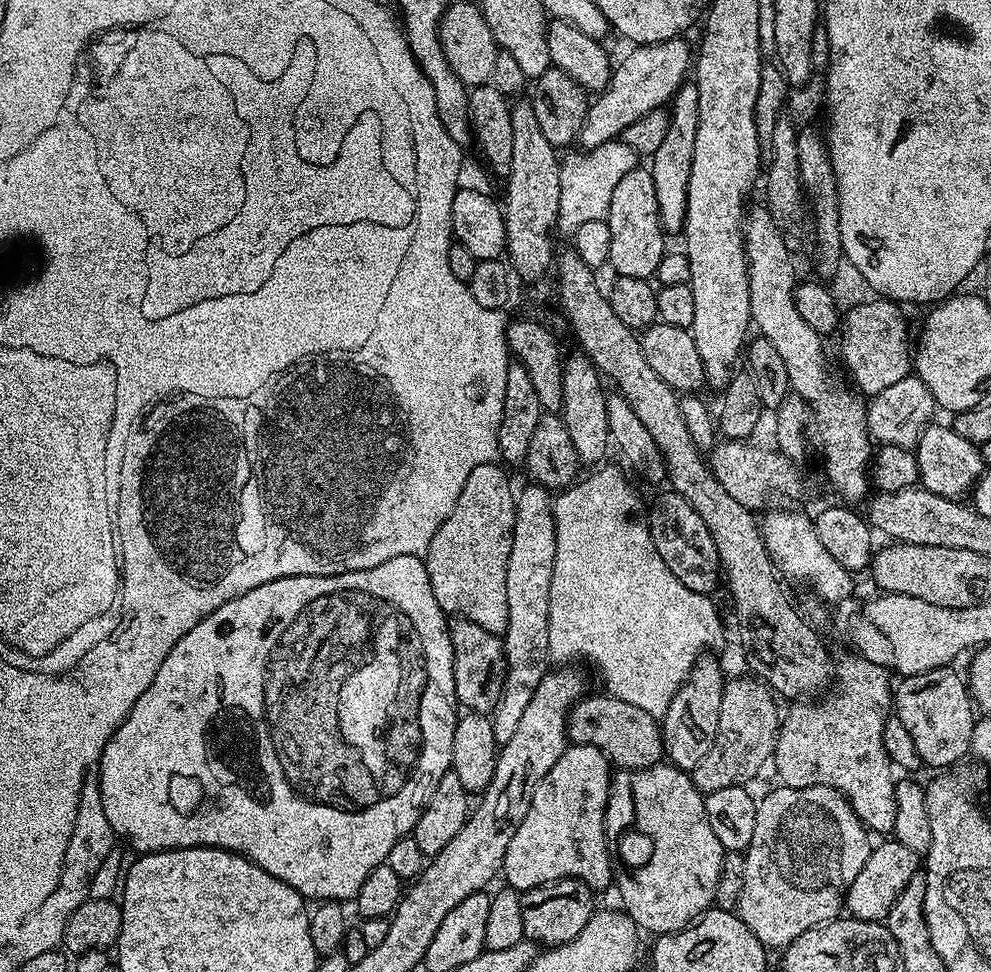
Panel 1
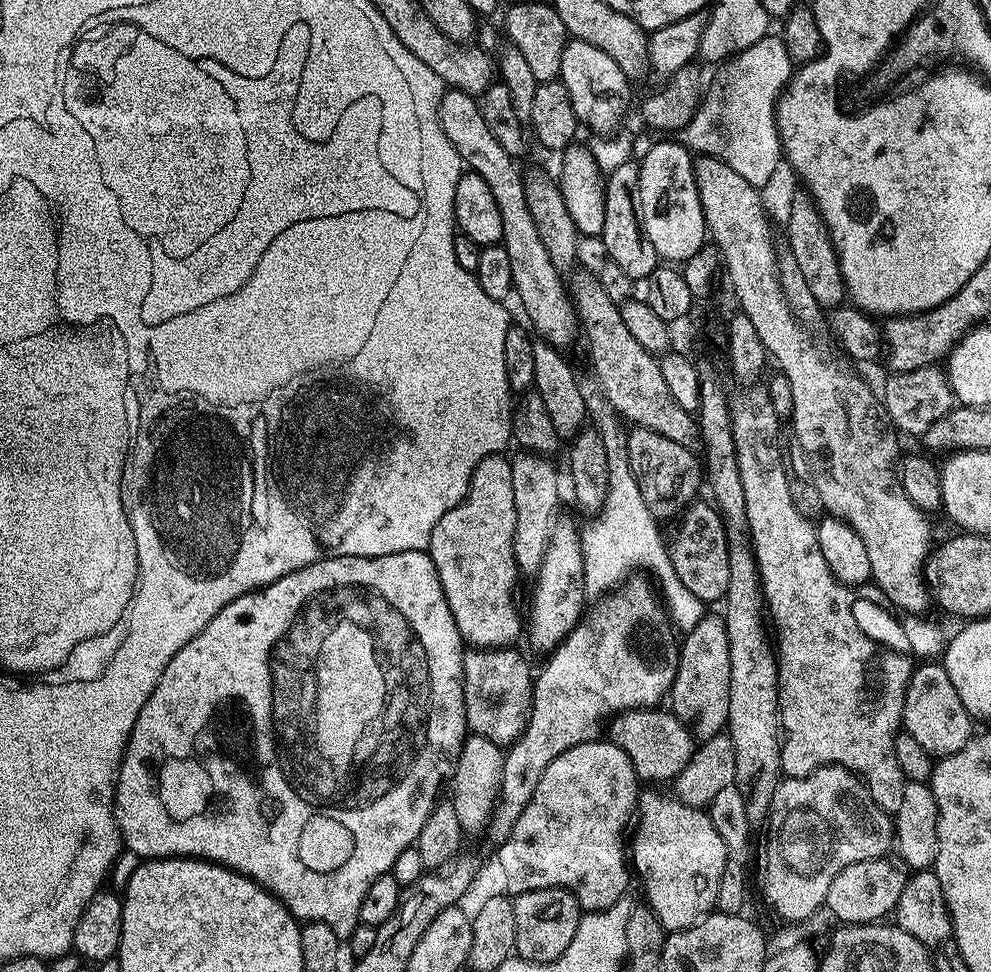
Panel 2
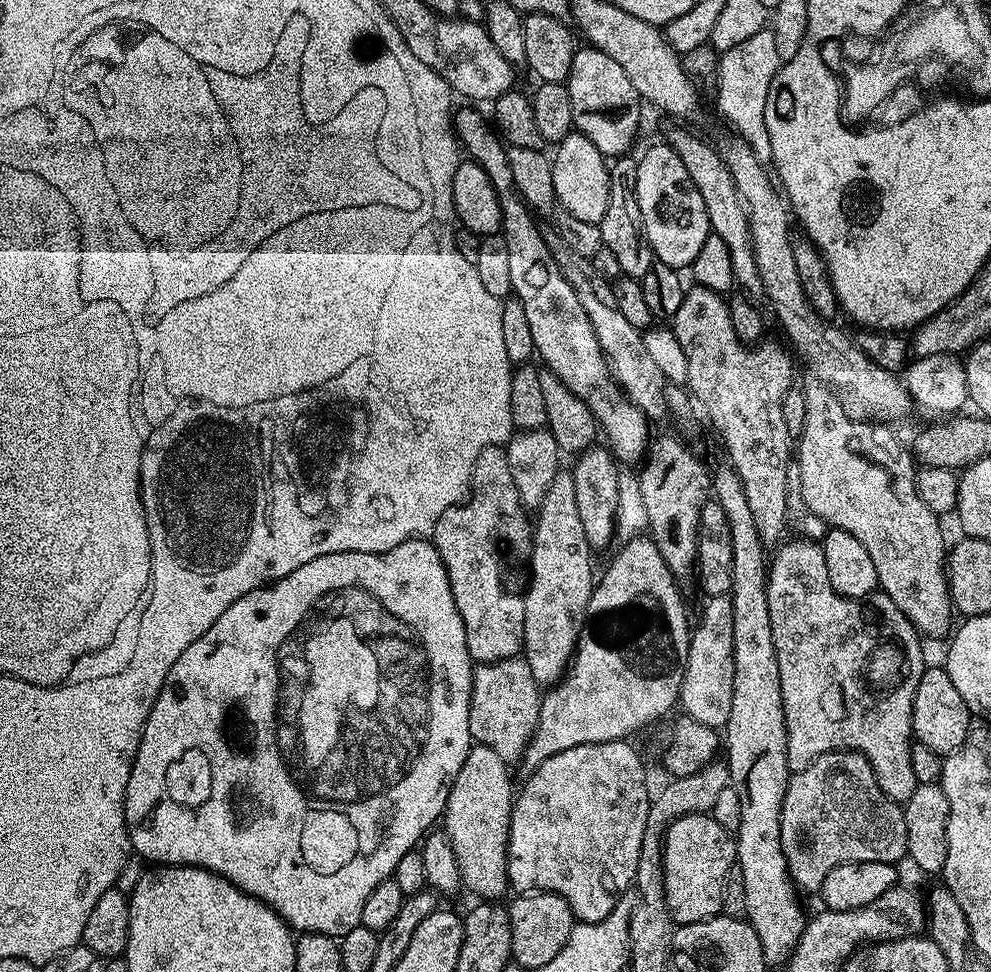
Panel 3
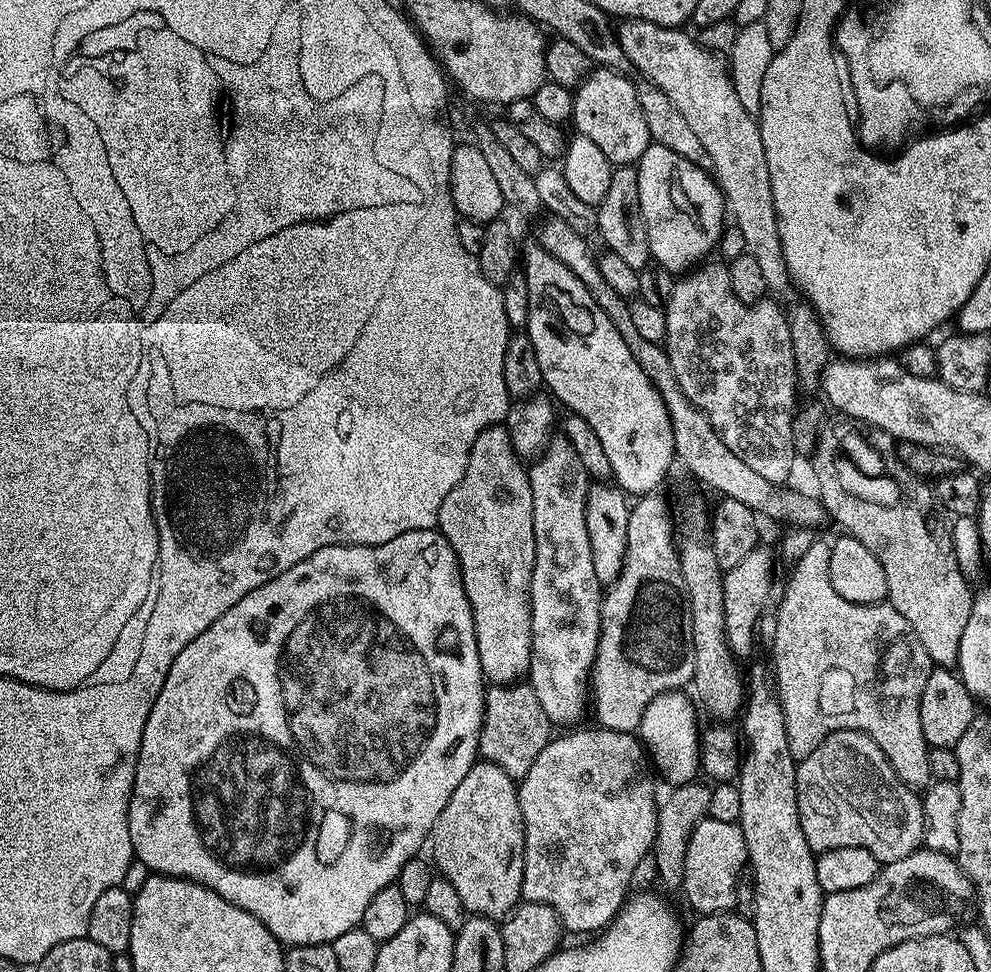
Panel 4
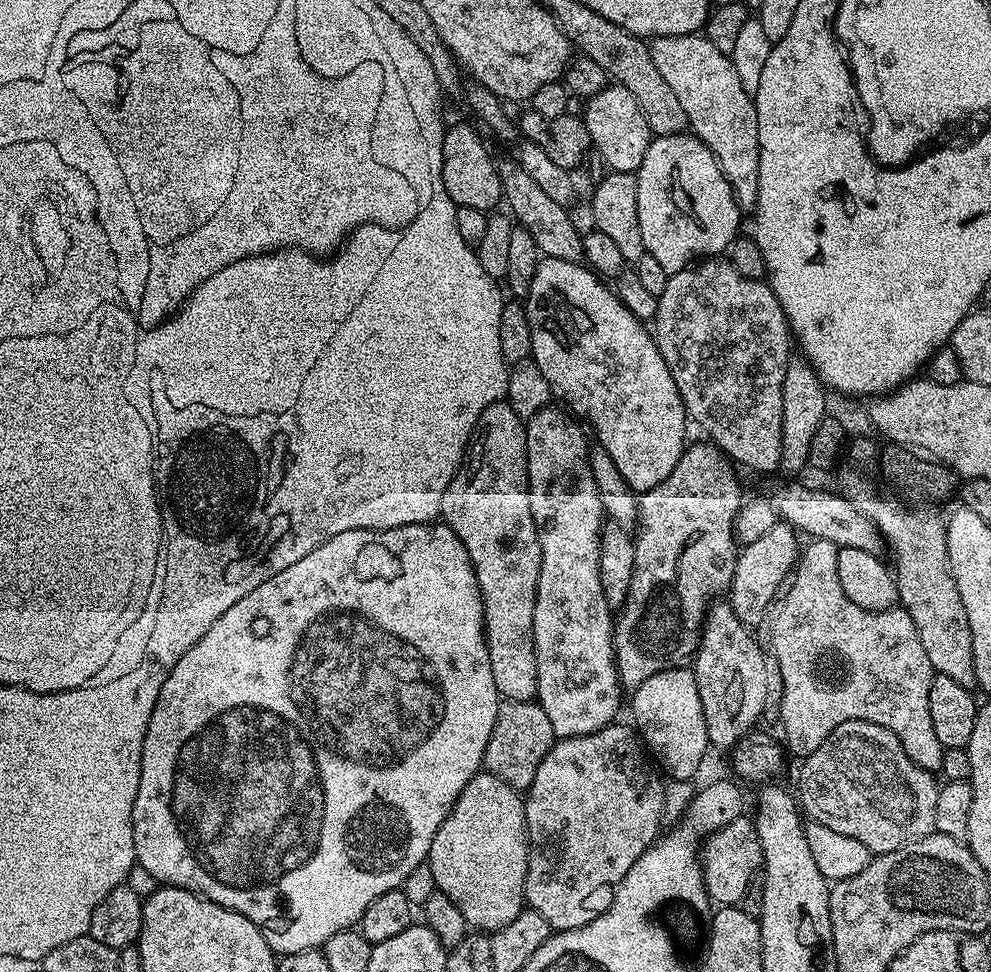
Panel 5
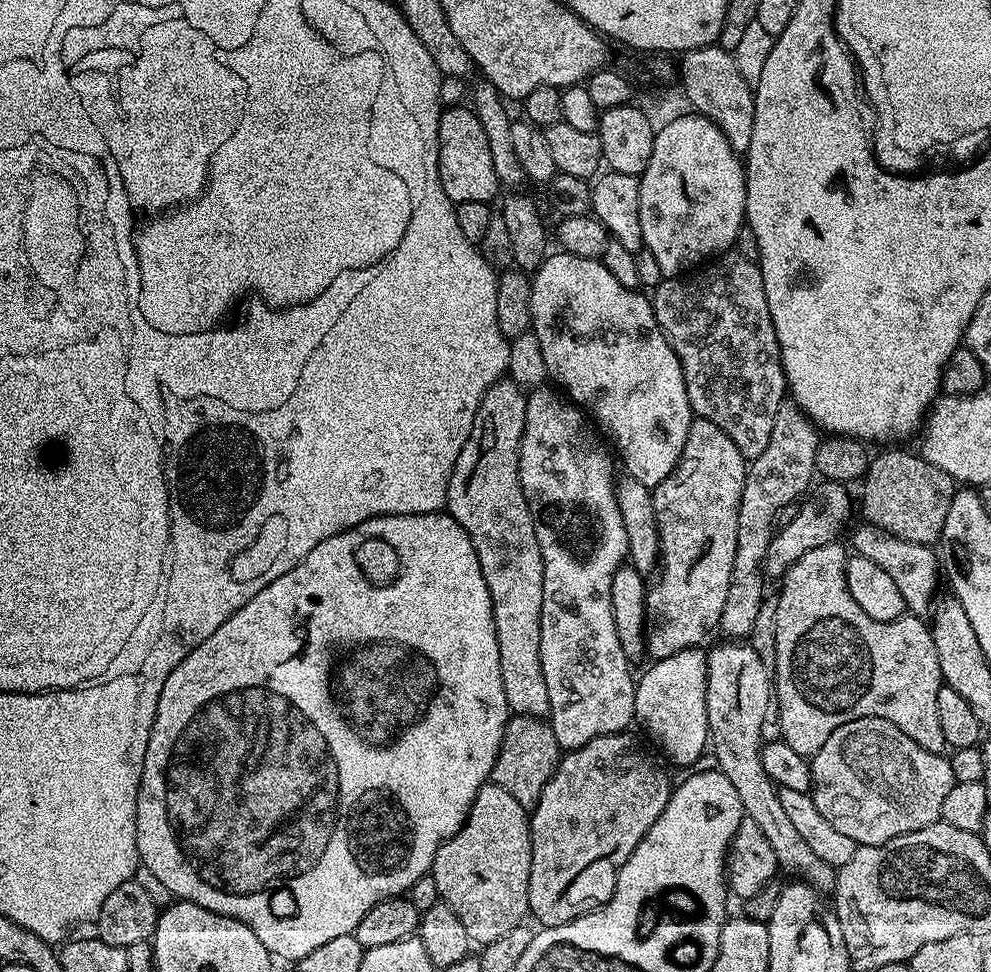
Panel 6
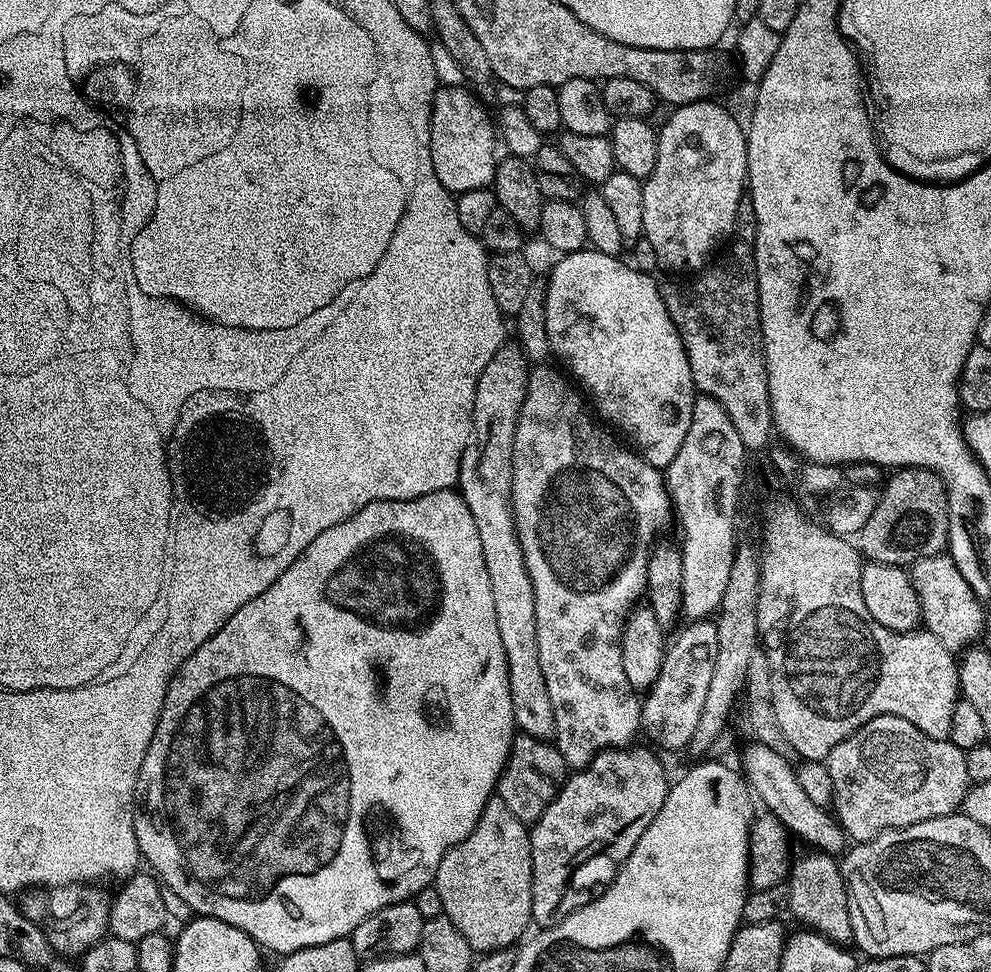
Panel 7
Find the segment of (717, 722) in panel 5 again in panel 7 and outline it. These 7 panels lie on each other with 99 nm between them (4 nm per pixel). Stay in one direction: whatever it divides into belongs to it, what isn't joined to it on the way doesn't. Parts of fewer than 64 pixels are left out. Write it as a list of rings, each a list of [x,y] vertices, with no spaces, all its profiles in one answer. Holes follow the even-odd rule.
[[[819,850],[809,851],[809,856],[801,860],[793,859],[788,869],[786,880],[786,908],[801,920],[805,929],[818,932],[828,940],[841,946],[852,940],[852,914],[848,906],[848,885],[840,872],[840,864],[835,855]]]

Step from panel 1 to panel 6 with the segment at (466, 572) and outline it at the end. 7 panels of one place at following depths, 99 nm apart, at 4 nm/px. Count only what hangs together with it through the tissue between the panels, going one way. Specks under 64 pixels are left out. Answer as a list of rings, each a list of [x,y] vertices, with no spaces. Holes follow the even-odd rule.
[[[501,378],[496,383],[490,385],[486,390],[484,397],[480,399],[472,429],[468,435],[467,442],[460,452],[458,462],[452,471],[452,477],[448,483],[448,498],[446,501],[446,511],[448,515],[453,516],[460,523],[462,530],[470,538],[474,550],[478,554],[478,566],[482,566],[482,578],[486,578],[486,586],[490,590],[492,599],[492,617],[496,627],[496,637],[498,638],[498,658],[500,659],[500,669],[502,670],[502,690],[506,690],[506,702],[508,703],[509,713],[518,716],[539,716],[541,718],[548,716],[548,707],[550,698],[546,694],[546,680],[542,678],[542,664],[540,662],[540,607],[542,606],[542,594],[544,593],[544,563],[540,558],[540,551],[534,534],[532,525],[532,516],[528,513],[528,503],[524,500],[524,495],[520,489],[520,475],[518,474],[518,458],[520,457],[520,438],[524,429],[524,414],[526,412],[526,392],[510,379]]]

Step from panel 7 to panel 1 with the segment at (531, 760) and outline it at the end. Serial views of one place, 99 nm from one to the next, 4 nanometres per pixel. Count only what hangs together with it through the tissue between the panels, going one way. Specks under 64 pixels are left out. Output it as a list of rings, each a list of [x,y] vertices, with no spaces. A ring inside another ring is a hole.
[[[463,618],[453,619],[449,623],[448,633],[454,654],[454,690],[457,705],[469,712],[491,714],[498,706],[504,689],[506,658],[503,639]]]

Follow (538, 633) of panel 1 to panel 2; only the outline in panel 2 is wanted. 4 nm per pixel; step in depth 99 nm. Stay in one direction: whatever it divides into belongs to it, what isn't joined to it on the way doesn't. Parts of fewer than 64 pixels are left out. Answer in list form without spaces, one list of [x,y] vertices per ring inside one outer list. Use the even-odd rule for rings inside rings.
[[[520,454],[512,460],[510,482],[514,485],[514,558],[521,573],[539,573],[546,548],[560,516],[560,476],[549,459]]]

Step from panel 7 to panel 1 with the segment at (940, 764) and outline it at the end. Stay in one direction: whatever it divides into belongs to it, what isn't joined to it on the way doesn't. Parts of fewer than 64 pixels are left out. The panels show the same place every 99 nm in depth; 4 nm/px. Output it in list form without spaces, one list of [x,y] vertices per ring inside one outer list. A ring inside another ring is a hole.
[[[821,784],[806,786],[805,788],[776,786],[773,792],[766,793],[762,798],[759,797],[756,806],[756,821],[754,822],[754,838],[748,849],[743,853],[744,881],[742,882],[742,894],[740,895],[740,907],[738,909],[740,920],[746,922],[746,926],[750,926],[754,938],[758,938],[758,942],[762,942],[765,949],[773,950],[772,948],[777,948],[777,950],[783,950],[787,948],[790,942],[794,942],[798,938],[798,934],[806,934],[806,930],[817,928],[819,924],[826,924],[829,920],[835,920],[841,915],[846,904],[850,882],[854,882],[854,878],[858,878],[858,870],[862,870],[862,866],[866,866],[866,858],[870,858],[873,847],[873,833],[868,831],[868,828],[852,808],[852,803],[838,789]]]

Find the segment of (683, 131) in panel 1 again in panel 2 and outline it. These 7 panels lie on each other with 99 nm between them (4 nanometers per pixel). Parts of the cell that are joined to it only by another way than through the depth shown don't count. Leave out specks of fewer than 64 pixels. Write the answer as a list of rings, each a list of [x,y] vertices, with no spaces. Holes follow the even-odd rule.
[[[661,139],[639,161],[639,186],[637,188],[638,210],[641,214],[641,227],[644,235],[654,246],[659,259],[672,264],[682,264],[704,247],[707,228],[702,214],[701,200],[698,198],[695,163],[691,151],[681,141]]]

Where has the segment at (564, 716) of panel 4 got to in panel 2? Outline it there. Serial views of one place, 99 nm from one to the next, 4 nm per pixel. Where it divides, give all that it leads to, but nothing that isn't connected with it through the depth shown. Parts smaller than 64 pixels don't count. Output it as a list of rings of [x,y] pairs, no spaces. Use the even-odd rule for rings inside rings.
[[[557,523],[550,546],[546,548],[546,558],[536,580],[536,597],[532,600],[532,640],[540,648],[551,650],[576,629],[584,612],[584,559],[580,549],[577,525]]]

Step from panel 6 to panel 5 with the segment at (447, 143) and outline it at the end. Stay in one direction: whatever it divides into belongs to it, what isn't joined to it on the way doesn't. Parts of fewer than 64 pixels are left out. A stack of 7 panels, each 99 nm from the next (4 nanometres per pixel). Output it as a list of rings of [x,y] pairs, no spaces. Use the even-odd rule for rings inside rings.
[[[456,124],[447,129],[442,142],[442,170],[438,177],[442,190],[457,208],[471,206],[474,210],[491,213],[501,203],[502,193],[497,161],[492,161],[484,140],[468,124]]]

